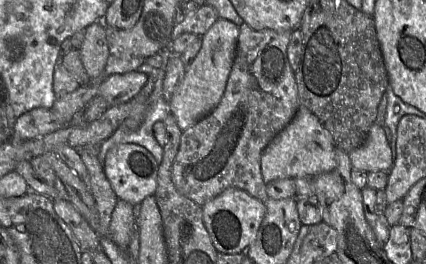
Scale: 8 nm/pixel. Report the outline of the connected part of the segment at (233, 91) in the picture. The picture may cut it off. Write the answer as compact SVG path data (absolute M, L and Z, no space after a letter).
M246 22L239 26L240 33L238 36L236 53L231 72L228 77L226 88L219 104L206 116L201 118L193 126L182 132L178 153L172 166L172 179L177 191L188 199L194 201L200 206L219 195L228 188L237 188L247 192L249 195L265 202L268 198L266 193L266 183L261 173L261 155L269 143L280 133L294 118L300 104L297 94L297 85L295 73L289 63L287 56L287 47L290 41L291 31L287 30L254 30Z

